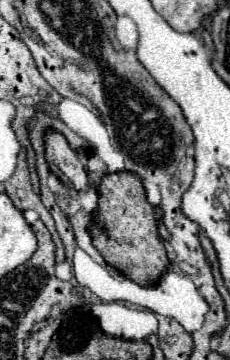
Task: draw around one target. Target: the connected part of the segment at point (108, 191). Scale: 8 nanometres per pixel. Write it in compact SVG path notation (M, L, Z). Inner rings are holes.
M130 172L106 174L102 178L98 212L94 222L90 222L90 234L104 260L140 286L156 284L170 264L158 234L154 206L146 200L142 180Z

